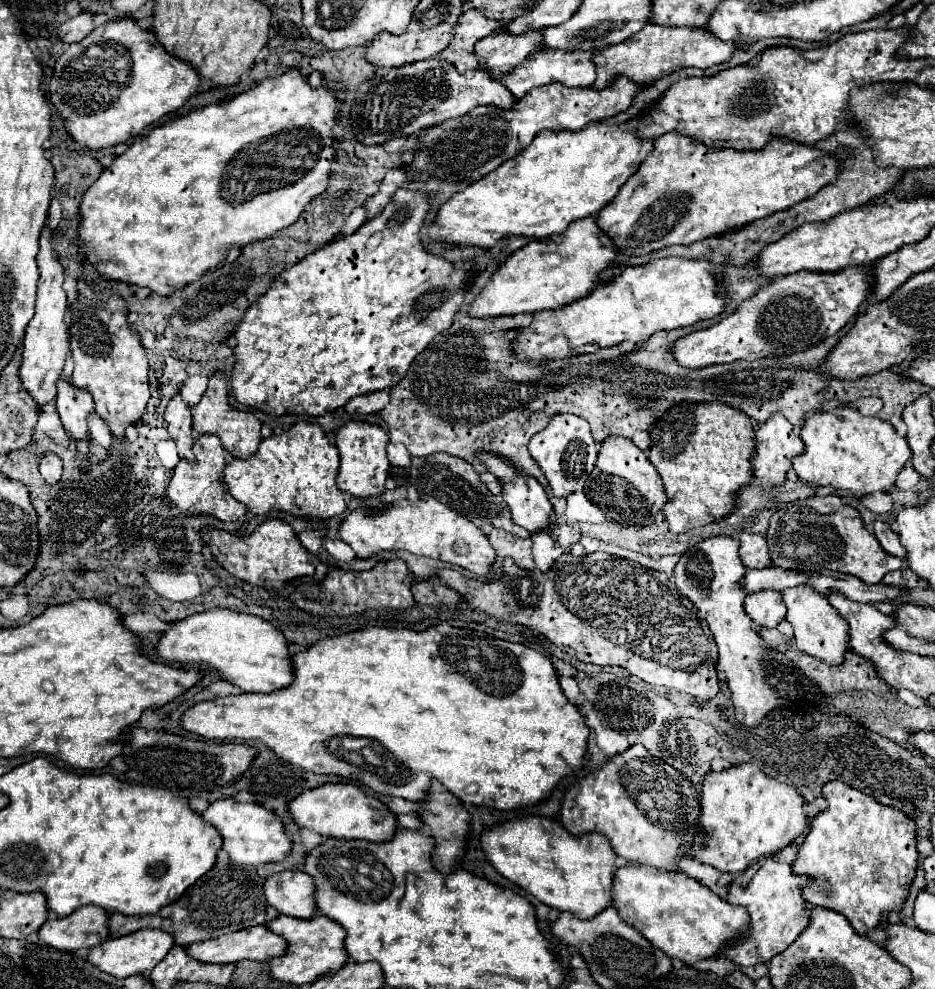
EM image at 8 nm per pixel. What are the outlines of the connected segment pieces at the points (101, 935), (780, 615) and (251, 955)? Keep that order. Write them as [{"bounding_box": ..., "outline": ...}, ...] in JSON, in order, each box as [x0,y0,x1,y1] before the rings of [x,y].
[{"bounding_box":[39,905,109,951],"outline":[[[93,905],[85,909],[77,909],[69,917],[49,917],[41,929],[39,939],[59,951],[77,951],[77,949],[91,949],[99,945],[103,939],[109,937],[105,929],[107,913]]]},{"bounding_box":[743,589,785,627],"outline":[[[773,589],[749,593],[743,607],[759,627],[777,627],[785,619],[783,597],[779,591]]]},{"bounding_box":[187,925,285,963],"outline":[[[265,925],[241,929],[237,933],[227,933],[217,939],[193,943],[187,949],[189,957],[199,963],[237,963],[243,959],[267,961],[269,957],[285,953],[285,939],[271,933]]]}]

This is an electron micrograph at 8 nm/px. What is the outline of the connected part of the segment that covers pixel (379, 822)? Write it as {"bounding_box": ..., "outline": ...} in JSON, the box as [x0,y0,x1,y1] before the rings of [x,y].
{"bounding_box":[289,783,397,841],"outline":[[[325,783],[317,789],[309,789],[289,803],[289,813],[299,827],[309,827],[325,837],[387,841],[397,831],[395,815],[387,809],[387,805],[365,795],[353,783]]]}

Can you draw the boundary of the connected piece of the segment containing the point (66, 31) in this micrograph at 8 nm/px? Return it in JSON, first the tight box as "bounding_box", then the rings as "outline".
{"bounding_box":[59,11,97,43],"outline":[[[81,11],[79,15],[71,17],[69,21],[65,21],[59,27],[59,37],[65,43],[73,43],[73,41],[81,41],[85,35],[89,35],[93,29],[97,27],[97,15],[89,13],[89,11]]]}

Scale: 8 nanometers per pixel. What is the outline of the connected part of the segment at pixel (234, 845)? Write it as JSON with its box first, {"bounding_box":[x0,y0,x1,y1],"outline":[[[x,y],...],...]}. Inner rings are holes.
{"bounding_box":[203,799,291,865],"outline":[[[233,799],[213,801],[203,813],[203,821],[211,823],[223,837],[223,851],[237,865],[263,865],[283,861],[291,851],[291,839],[285,835],[283,823],[265,807],[257,803],[237,803]]]}

